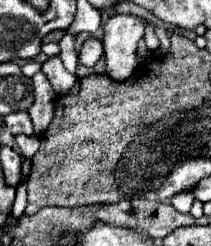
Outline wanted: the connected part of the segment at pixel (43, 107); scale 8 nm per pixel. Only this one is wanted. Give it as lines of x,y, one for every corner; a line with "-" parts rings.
37,73
31,77
33,81
33,105
29,107
29,115
31,121
35,125
35,135
41,135
45,131
45,127
49,127
51,119
53,119
53,107
55,107
55,91
51,87
51,83
47,81
47,77
43,73

